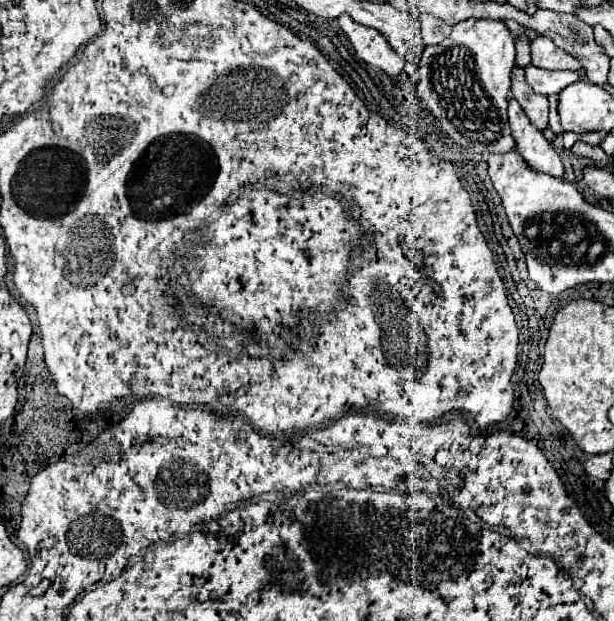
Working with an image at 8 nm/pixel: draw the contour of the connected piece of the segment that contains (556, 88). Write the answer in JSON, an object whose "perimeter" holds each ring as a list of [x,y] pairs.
{"perimeter":[[[533,65],[525,67],[527,83],[539,91],[541,95],[551,95],[551,93],[561,93],[567,85],[575,81],[583,81],[587,77],[585,69],[579,71],[569,71],[569,69],[555,69],[555,71],[545,71]]]}

